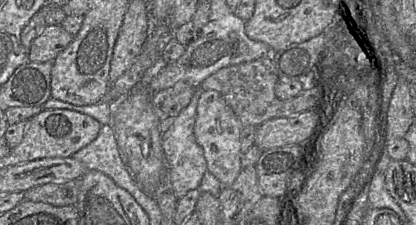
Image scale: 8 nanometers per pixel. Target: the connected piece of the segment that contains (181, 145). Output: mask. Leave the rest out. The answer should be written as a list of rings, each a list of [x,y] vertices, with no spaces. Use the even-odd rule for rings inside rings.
[[[196,88],[189,105],[175,118],[173,126],[162,134],[162,145],[169,171],[169,189],[177,199],[184,197],[189,191],[199,189],[218,198],[222,184],[208,171],[203,148],[197,143],[194,126],[197,115],[198,101],[204,90]]]

